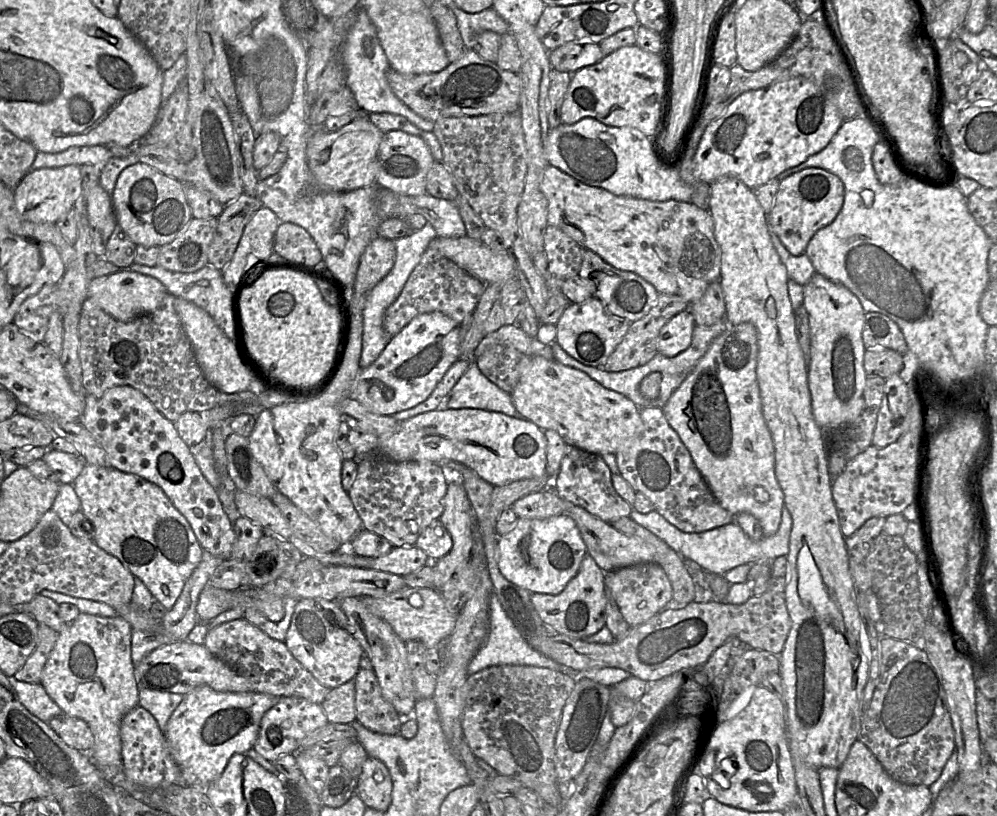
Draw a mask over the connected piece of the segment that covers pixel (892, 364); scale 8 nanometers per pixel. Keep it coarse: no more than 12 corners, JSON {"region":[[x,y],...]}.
{"region":[[888,348],[865,351],[867,376],[887,379],[902,370],[903,355]]}

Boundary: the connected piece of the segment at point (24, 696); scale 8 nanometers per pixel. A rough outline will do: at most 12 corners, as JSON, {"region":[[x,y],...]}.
{"region":[[11,678],[24,707],[48,723],[63,713],[42,684]]}

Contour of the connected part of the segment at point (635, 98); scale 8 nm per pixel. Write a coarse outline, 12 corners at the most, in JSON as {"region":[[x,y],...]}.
{"region":[[623,46],[572,73],[560,123],[658,128],[658,54]]}

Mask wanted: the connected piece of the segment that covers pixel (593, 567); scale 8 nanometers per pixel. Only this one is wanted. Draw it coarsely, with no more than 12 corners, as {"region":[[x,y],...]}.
{"region":[[586,553],[557,595],[532,593],[543,622],[570,638],[605,627],[605,572]]}

